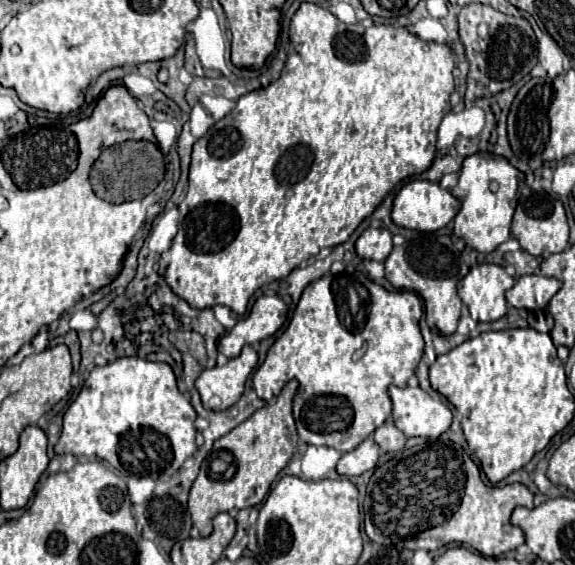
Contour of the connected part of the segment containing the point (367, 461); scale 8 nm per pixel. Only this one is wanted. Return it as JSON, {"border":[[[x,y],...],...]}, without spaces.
{"border":[[[367,437],[357,449],[343,453],[339,465],[337,465],[337,473],[343,477],[353,477],[353,475],[361,475],[369,469],[373,469],[379,461],[379,445],[373,441],[373,437]]]}

